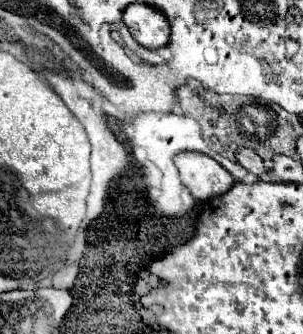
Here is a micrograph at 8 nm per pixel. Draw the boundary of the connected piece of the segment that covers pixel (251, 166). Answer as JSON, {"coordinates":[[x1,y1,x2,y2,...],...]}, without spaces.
{"coordinates":[[239,148,237,152,235,152,235,158,237,158,237,162,247,170,247,172,251,172,251,174,255,174,255,176,263,176,267,170,265,170,265,166,263,166,263,160,251,150,251,148]]}

